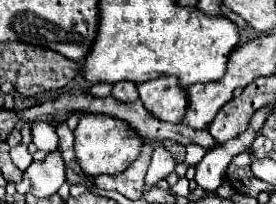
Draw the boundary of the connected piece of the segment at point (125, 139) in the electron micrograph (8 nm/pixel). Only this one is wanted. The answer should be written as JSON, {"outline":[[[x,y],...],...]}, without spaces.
{"outline":[[[84,115],[80,117],[74,129],[74,151],[76,151],[76,161],[84,171],[84,175],[90,177],[98,177],[102,173],[116,175],[128,169],[128,165],[138,159],[142,151],[142,141],[138,135],[134,135],[128,129],[128,123],[120,119],[104,115]]]}

